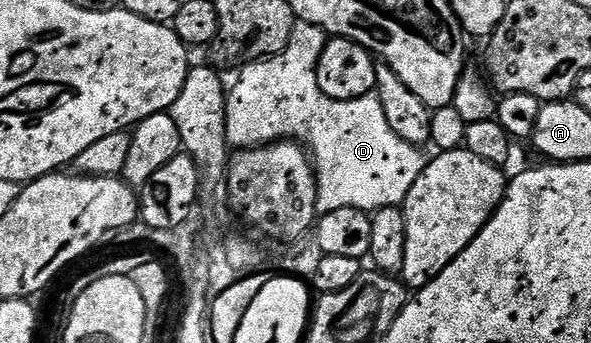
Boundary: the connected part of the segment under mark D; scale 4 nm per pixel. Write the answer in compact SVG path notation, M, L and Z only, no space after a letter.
M297 20L293 24L291 40L287 44L287 48L283 48L283 52L273 55L272 58L262 58L240 67L241 75L238 76L237 83L233 87L231 85L228 87L225 100L226 140L228 145L234 151L238 151L252 150L254 146L267 146L270 142L279 142L282 140L296 140L301 144L307 143L307 150L311 155L313 169L317 175L318 215L335 212L339 208L355 208L356 210L372 212L374 210L382 210L388 206L400 207L405 201L407 192L411 192L411 184L415 184L415 180L419 180L419 176L425 171L426 155L421 155L422 151L418 147L407 144L407 140L399 140L399 136L395 136L395 132L391 132L391 124L387 124L387 116L383 116L383 104L377 98L376 93L371 93L355 100L340 102L334 98L329 98L321 91L319 80L317 79L317 65L319 64L319 56L323 52L326 41L327 35L324 30L319 29L315 24L311 24L310 22Z

